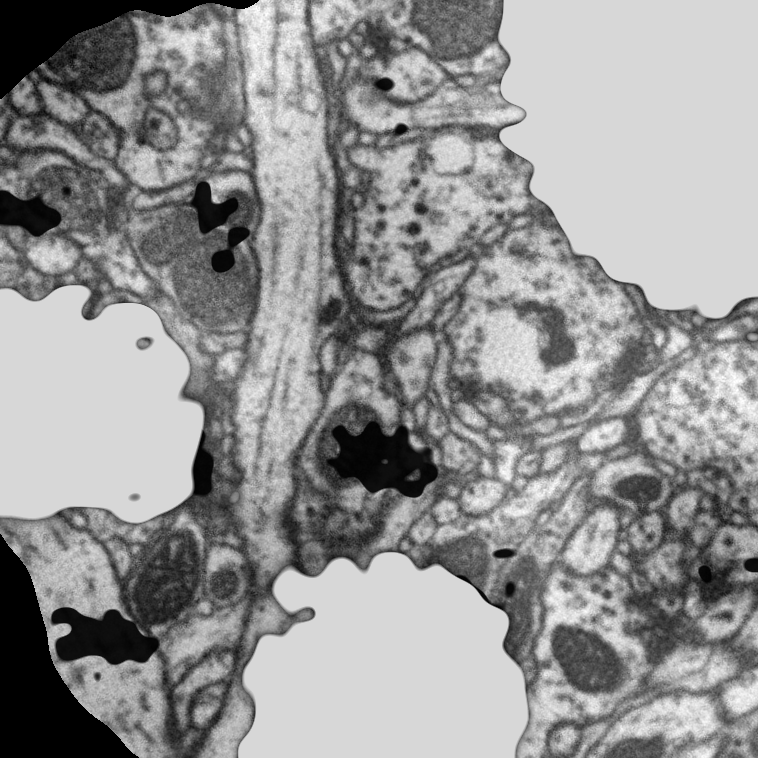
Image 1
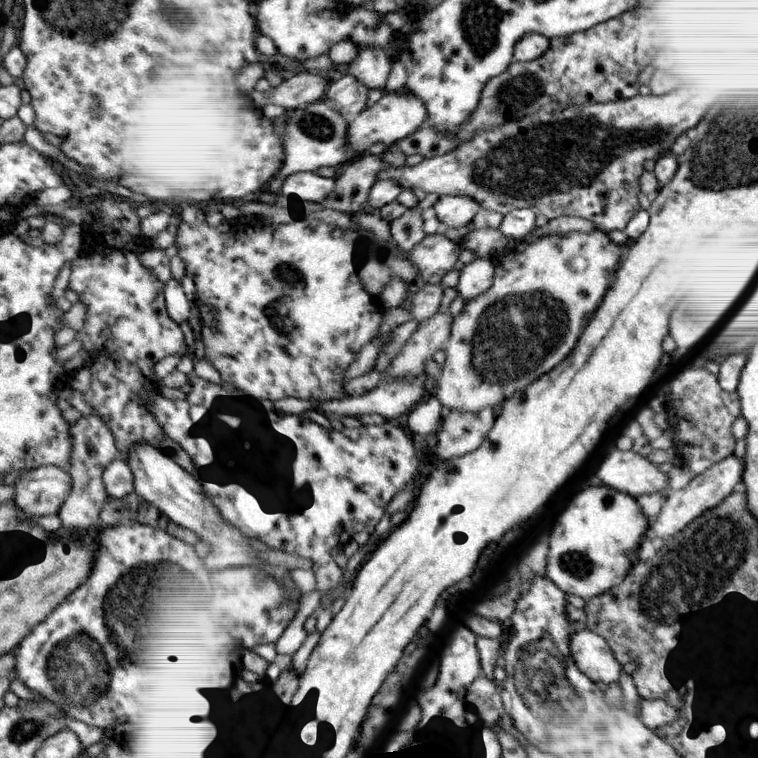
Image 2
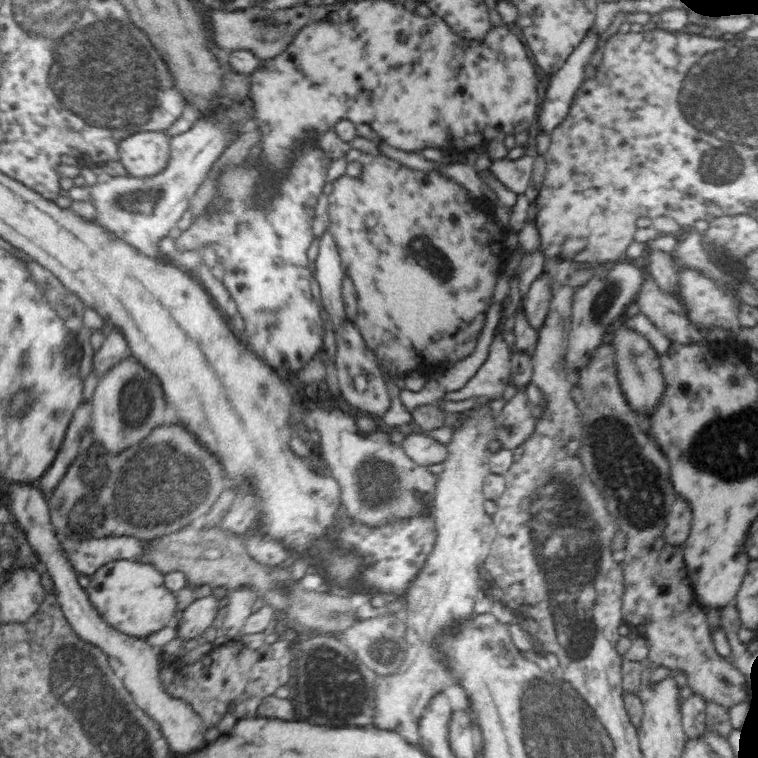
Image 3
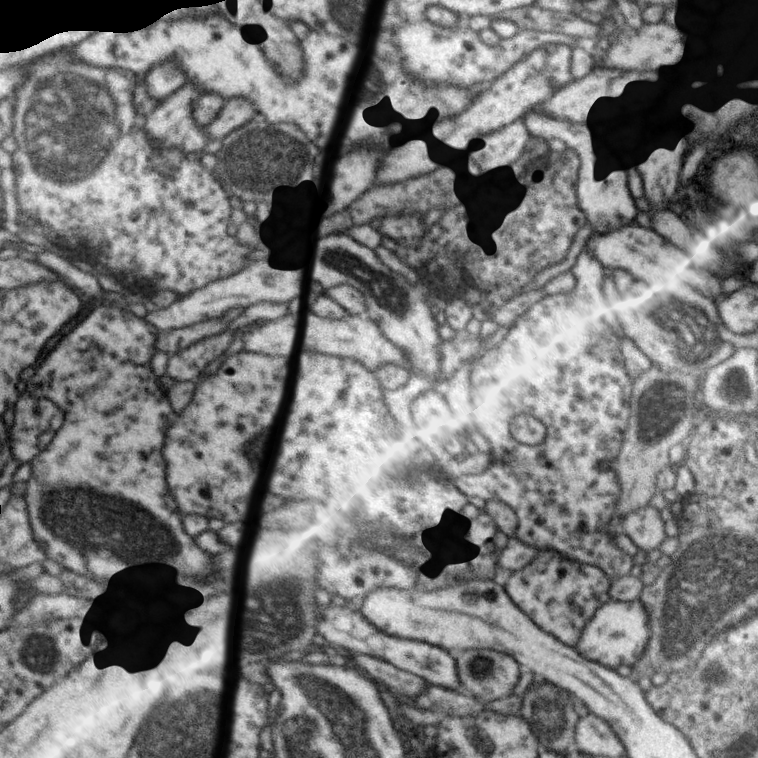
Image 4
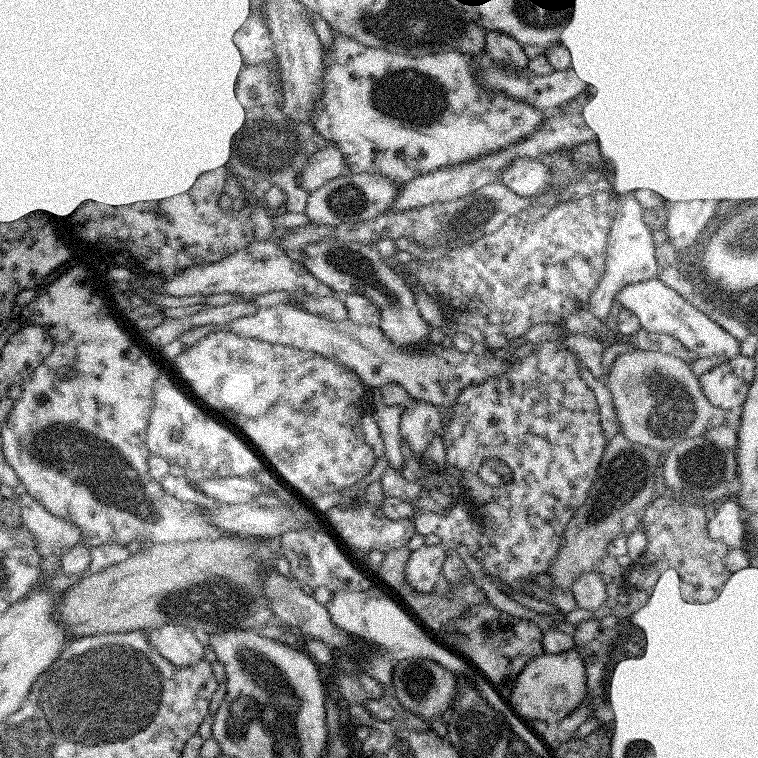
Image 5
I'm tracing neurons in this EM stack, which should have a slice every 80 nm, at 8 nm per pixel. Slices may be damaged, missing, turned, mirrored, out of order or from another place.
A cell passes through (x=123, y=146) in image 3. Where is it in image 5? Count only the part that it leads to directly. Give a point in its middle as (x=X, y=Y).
(x=178, y=645)

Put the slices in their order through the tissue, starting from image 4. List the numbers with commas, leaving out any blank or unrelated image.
4, 5, 3, 1, 2

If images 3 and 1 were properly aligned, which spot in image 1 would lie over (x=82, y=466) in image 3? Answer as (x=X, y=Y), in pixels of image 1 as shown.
(x=177, y=212)

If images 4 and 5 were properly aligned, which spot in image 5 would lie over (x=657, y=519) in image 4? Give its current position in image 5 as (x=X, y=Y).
(x=602, y=580)

